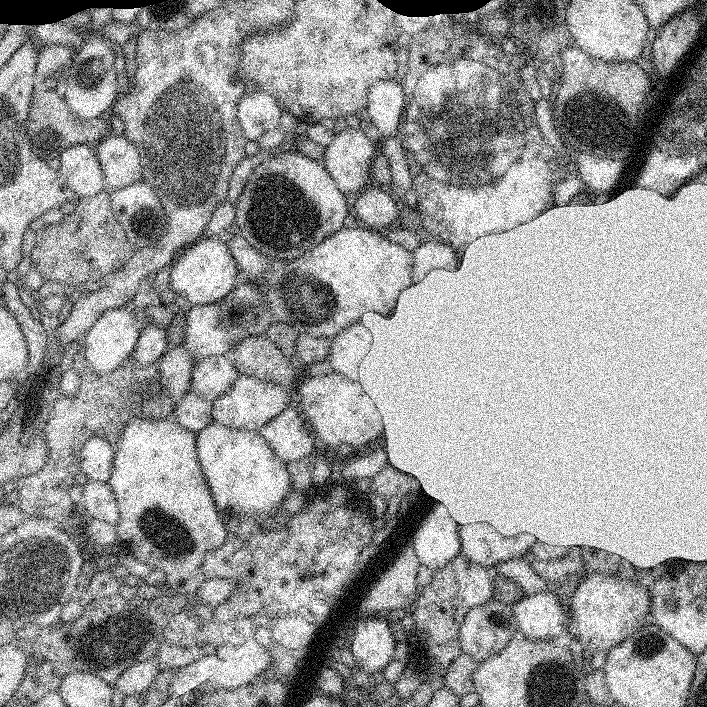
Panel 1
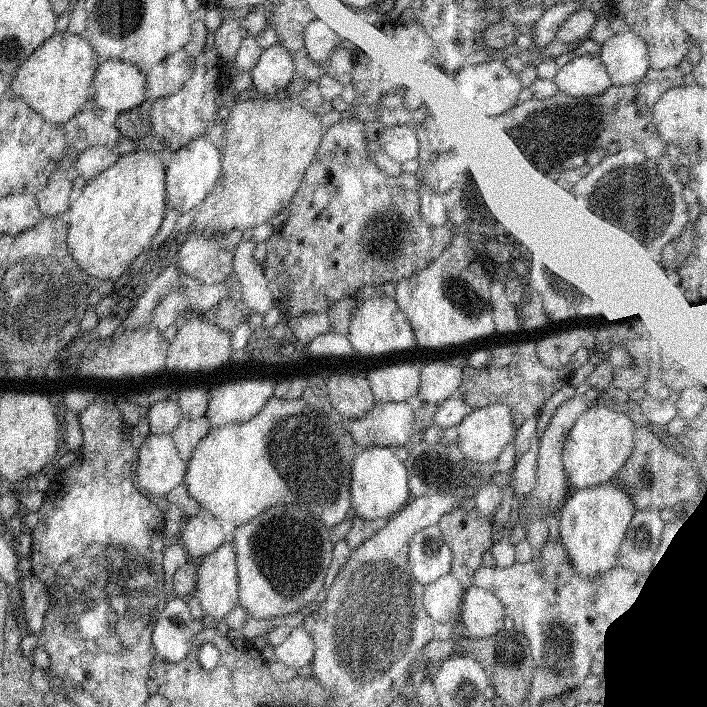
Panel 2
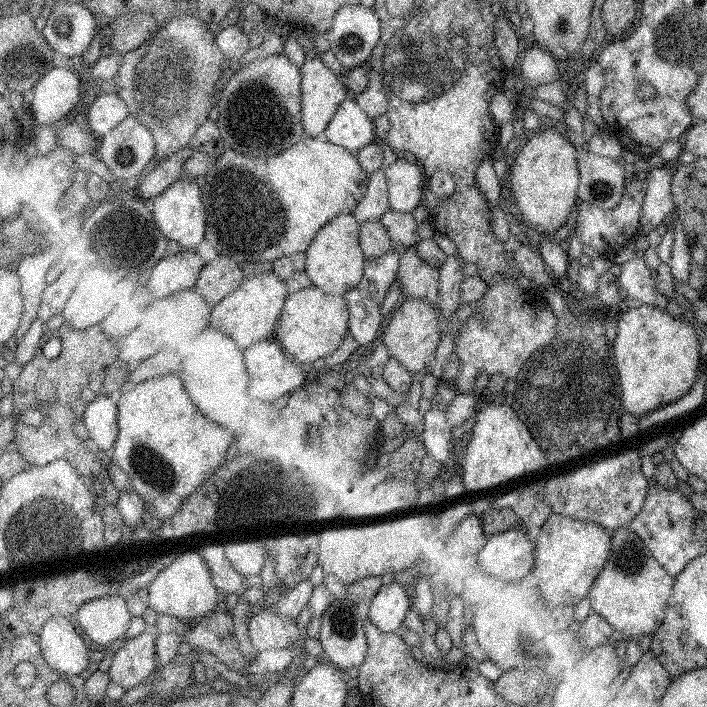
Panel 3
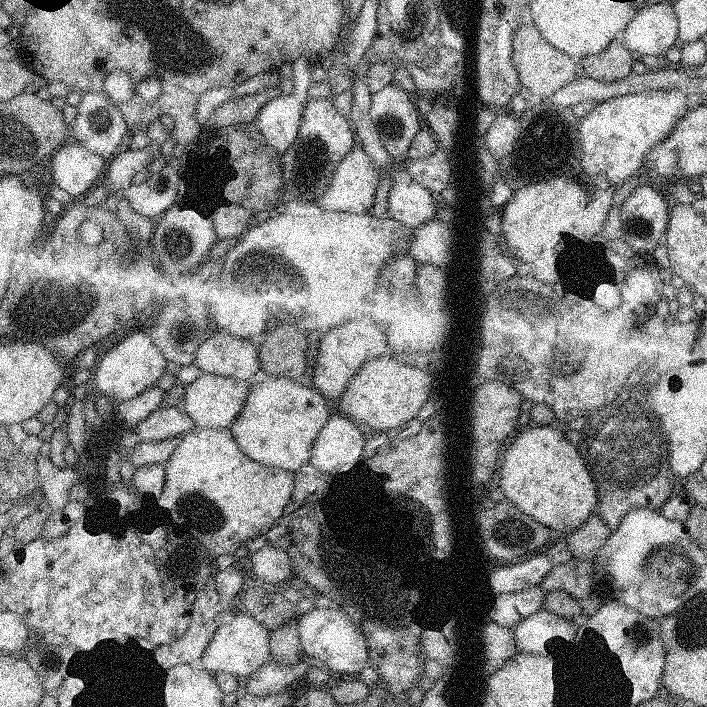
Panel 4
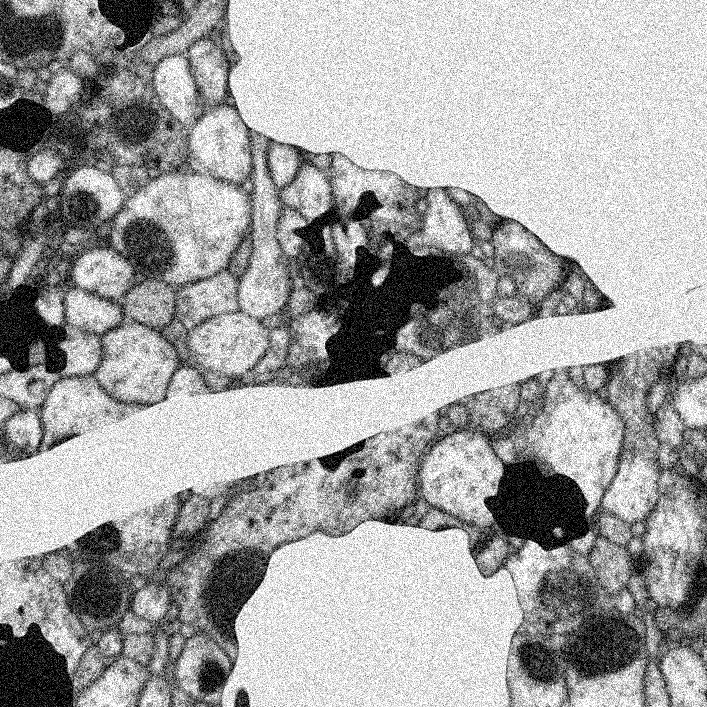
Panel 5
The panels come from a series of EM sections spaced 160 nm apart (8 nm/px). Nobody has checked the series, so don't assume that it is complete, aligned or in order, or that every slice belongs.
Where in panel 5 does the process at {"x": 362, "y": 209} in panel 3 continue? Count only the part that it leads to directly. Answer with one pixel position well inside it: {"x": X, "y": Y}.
{"x": 310, "y": 195}

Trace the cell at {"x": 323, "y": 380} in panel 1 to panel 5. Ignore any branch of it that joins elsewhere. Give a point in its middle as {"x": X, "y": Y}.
{"x": 229, "y": 344}

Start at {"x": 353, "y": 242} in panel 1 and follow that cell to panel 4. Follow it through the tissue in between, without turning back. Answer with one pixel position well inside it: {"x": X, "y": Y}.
{"x": 292, "y": 273}

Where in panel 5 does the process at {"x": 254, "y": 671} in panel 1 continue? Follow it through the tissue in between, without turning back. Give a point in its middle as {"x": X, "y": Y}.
{"x": 115, "y": 696}

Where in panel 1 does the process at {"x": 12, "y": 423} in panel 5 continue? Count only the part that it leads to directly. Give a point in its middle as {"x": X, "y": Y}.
{"x": 99, "y": 457}

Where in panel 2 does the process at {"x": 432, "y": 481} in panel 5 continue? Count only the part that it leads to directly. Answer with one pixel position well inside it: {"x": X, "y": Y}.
{"x": 113, "y": 219}

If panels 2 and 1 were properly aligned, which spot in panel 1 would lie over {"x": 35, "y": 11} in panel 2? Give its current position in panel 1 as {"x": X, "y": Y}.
{"x": 621, "y": 682}

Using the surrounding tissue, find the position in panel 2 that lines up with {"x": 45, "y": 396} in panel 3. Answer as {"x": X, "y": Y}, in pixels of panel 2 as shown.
{"x": 560, "y": 349}

